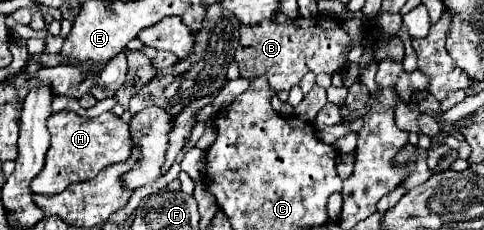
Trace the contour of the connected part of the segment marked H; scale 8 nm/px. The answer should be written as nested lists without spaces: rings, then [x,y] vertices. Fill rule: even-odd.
[[[57,111],[47,119],[47,129],[51,133],[51,147],[47,151],[45,167],[41,175],[31,181],[31,191],[37,195],[55,195],[65,191],[71,183],[95,179],[103,167],[127,161],[133,149],[129,125],[111,111],[95,119],[81,117],[73,111]]]

